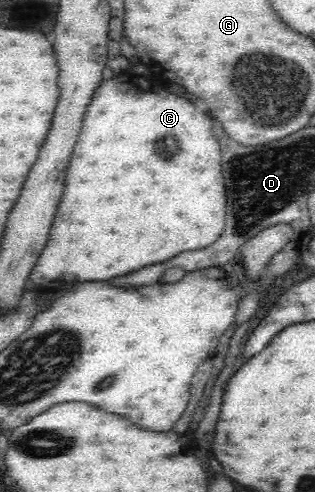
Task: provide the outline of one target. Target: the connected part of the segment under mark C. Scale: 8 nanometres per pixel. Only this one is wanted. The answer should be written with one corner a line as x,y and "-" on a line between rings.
136,75
112,76
94,90
82,121
80,137
66,171
64,197
50,231
50,241
58,243
48,243
32,268
29,277
34,285
40,285
40,261
42,269
52,273
46,277
52,279
74,279
74,275
58,275
58,267
68,261
70,269
78,273
78,281
106,281
114,275
128,275
154,265
156,261
168,261
180,251
203,250
222,235
226,191
220,169
221,149
218,141
210,137
210,121
206,115
196,115
192,103
156,87
148,79

